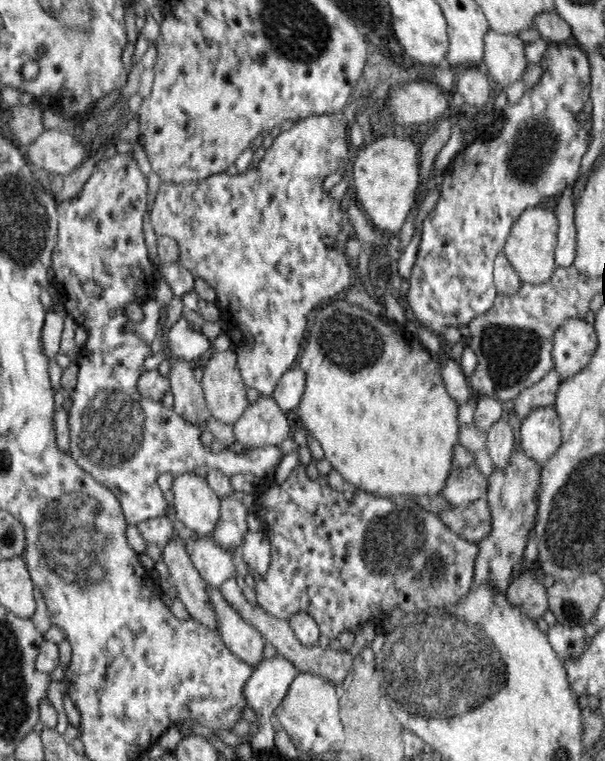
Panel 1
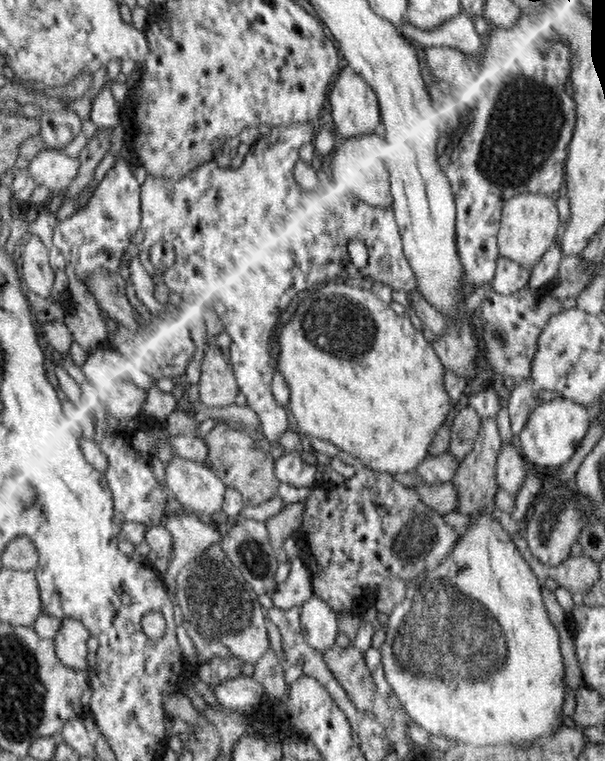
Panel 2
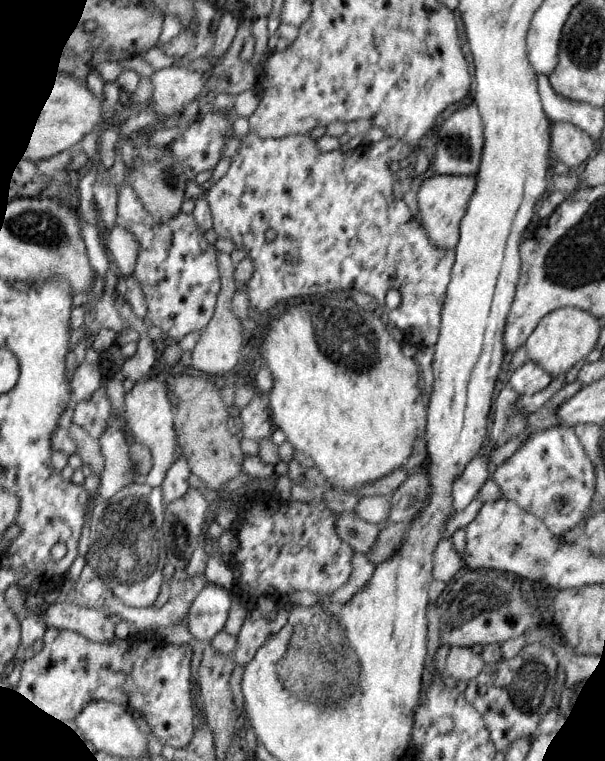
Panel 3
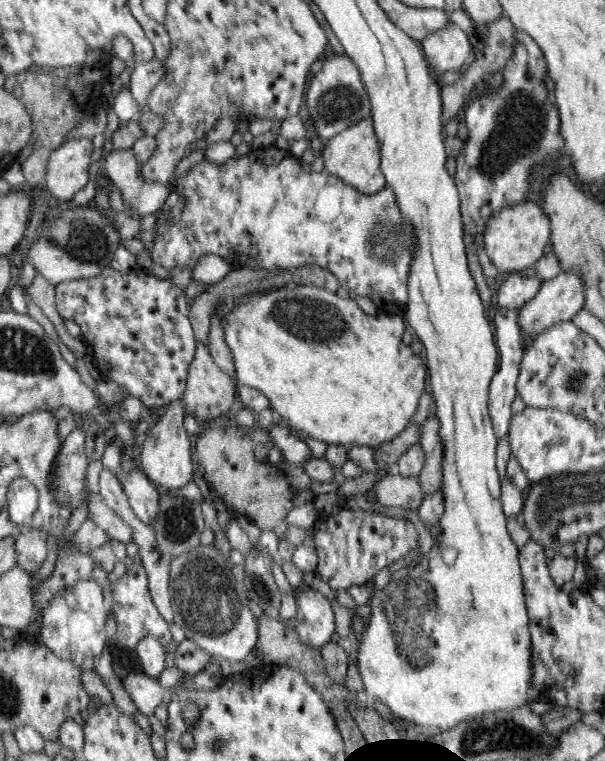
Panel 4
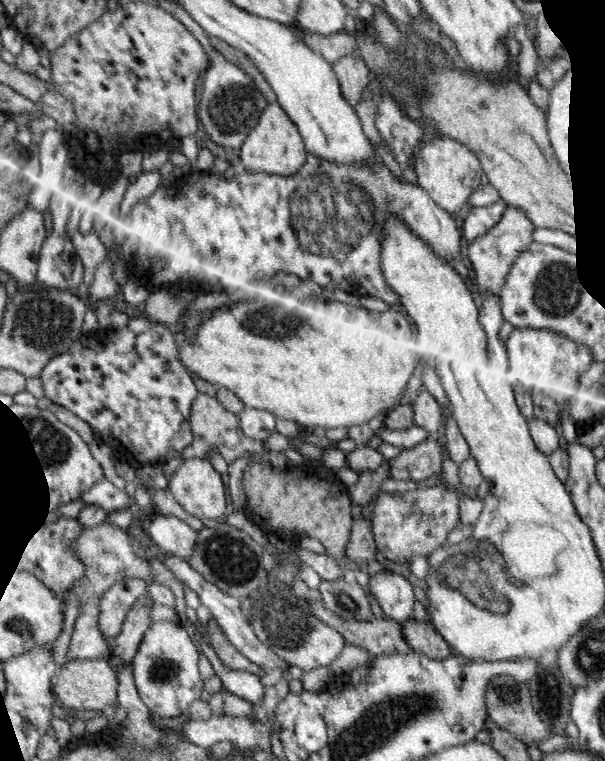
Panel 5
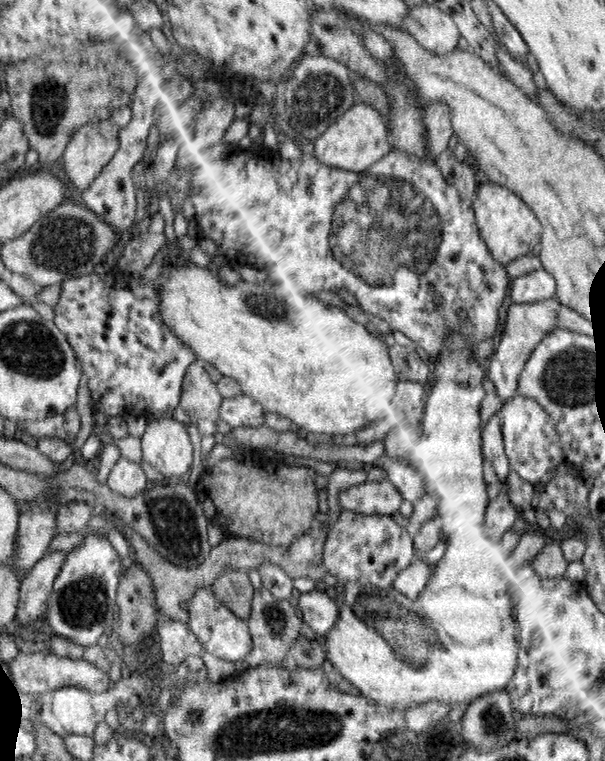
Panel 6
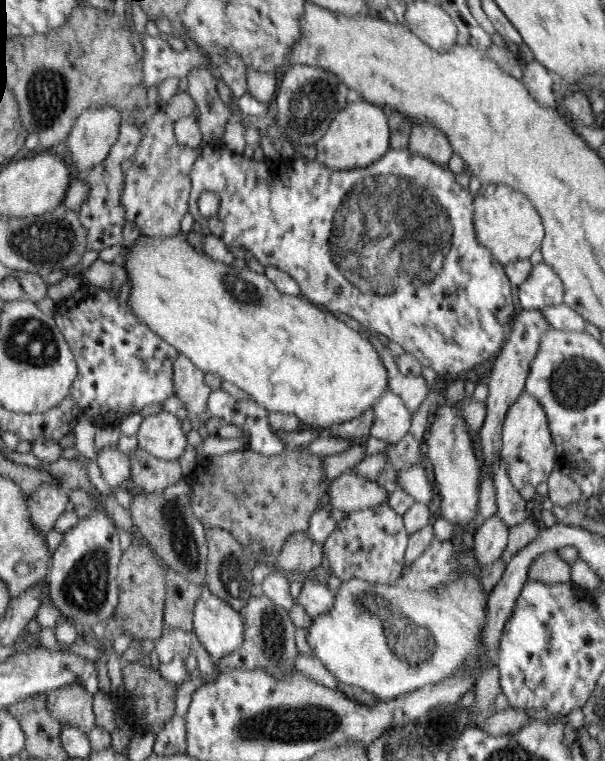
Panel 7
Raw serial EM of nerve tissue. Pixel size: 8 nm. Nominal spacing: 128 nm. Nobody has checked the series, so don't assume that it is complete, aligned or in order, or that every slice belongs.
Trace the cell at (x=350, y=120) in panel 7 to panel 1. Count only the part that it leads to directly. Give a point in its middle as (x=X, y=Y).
(x=386, y=180)

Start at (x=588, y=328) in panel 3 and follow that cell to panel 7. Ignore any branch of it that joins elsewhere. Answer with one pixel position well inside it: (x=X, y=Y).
(x=506, y=221)

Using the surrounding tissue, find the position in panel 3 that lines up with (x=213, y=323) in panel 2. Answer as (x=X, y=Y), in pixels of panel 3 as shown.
(x=241, y=293)

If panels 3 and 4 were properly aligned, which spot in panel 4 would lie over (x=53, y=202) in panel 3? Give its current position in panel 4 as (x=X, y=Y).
(x=1, y=322)

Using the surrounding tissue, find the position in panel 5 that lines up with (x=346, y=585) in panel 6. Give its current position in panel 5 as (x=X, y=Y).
(x=410, y=557)

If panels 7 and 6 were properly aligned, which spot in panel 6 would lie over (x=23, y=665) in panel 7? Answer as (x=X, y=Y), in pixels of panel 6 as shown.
(x=26, y=670)

